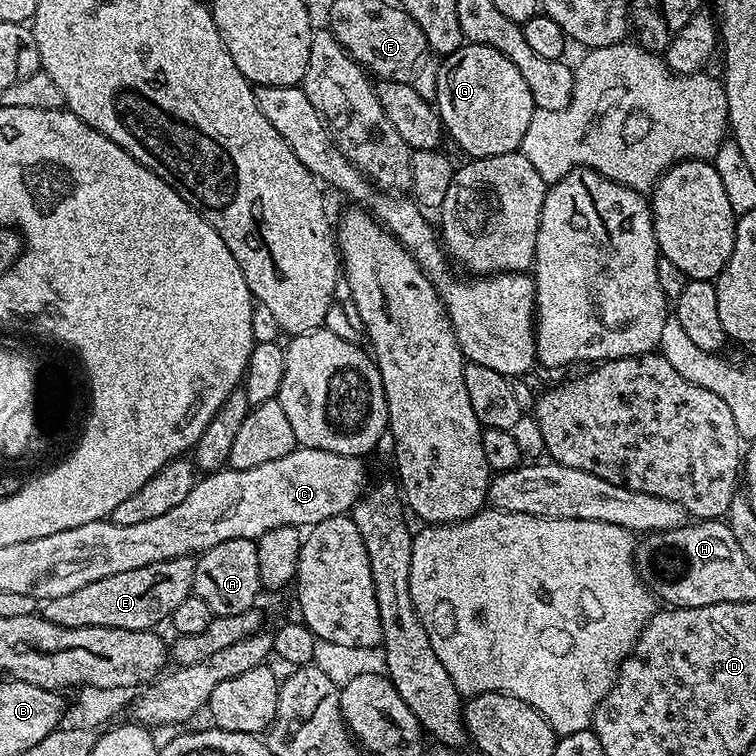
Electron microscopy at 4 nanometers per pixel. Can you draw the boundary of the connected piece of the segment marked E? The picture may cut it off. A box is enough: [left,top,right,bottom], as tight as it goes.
[42,556,195,632]

